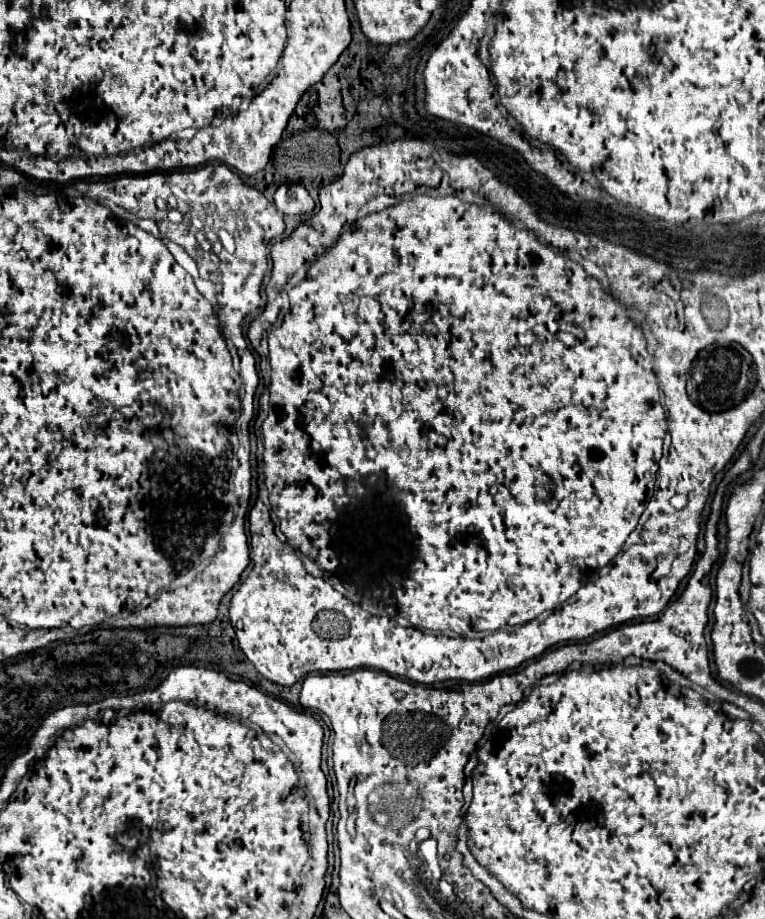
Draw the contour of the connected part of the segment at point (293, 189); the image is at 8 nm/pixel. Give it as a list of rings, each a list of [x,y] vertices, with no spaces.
[[[282,183],[274,193],[274,203],[282,215],[302,215],[314,209],[314,201],[302,183]]]

